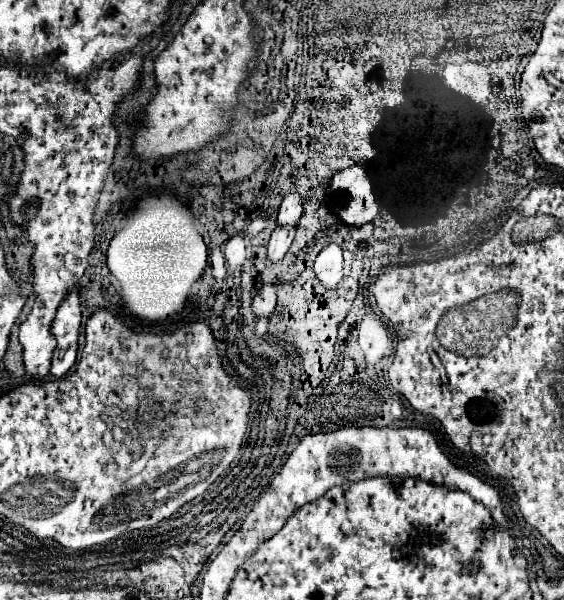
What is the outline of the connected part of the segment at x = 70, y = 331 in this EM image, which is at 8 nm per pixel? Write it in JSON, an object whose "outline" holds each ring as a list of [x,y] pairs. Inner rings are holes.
{"outline":[[[79,286],[71,288],[63,304],[59,304],[51,332],[57,340],[57,350],[51,360],[51,374],[63,378],[75,364],[77,358],[77,338],[81,326],[81,308],[79,308]]]}

